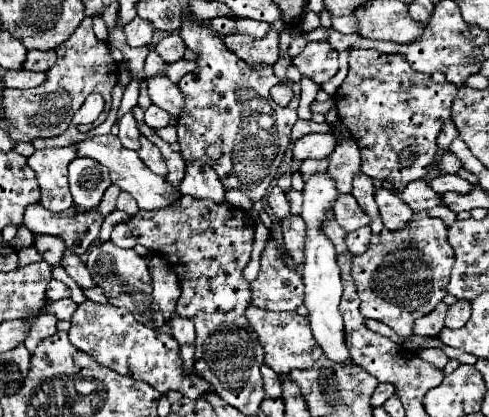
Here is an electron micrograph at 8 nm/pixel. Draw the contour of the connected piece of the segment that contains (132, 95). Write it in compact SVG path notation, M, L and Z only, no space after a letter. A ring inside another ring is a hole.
M131 79L129 87L125 89L125 95L123 95L123 101L119 105L119 111L117 111L117 123L121 121L121 117L125 113L129 113L137 105L137 97L139 97L139 83L137 83L137 79Z

